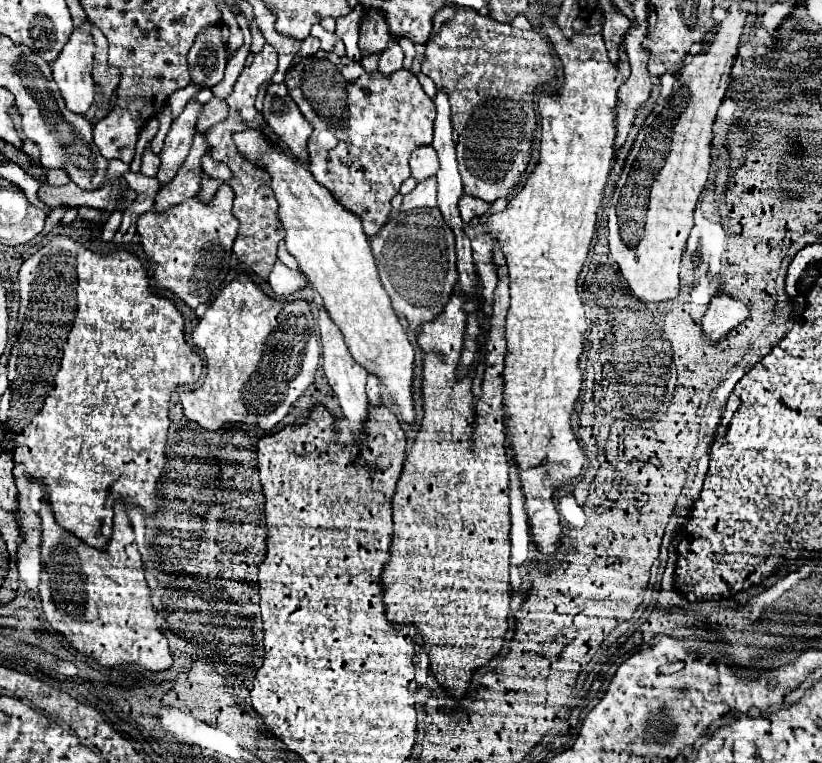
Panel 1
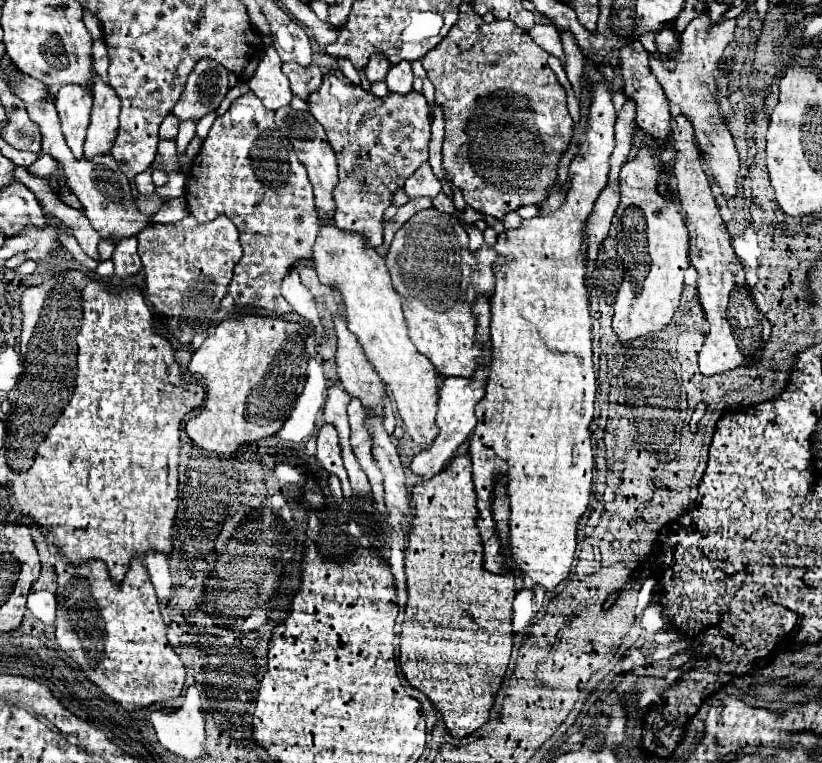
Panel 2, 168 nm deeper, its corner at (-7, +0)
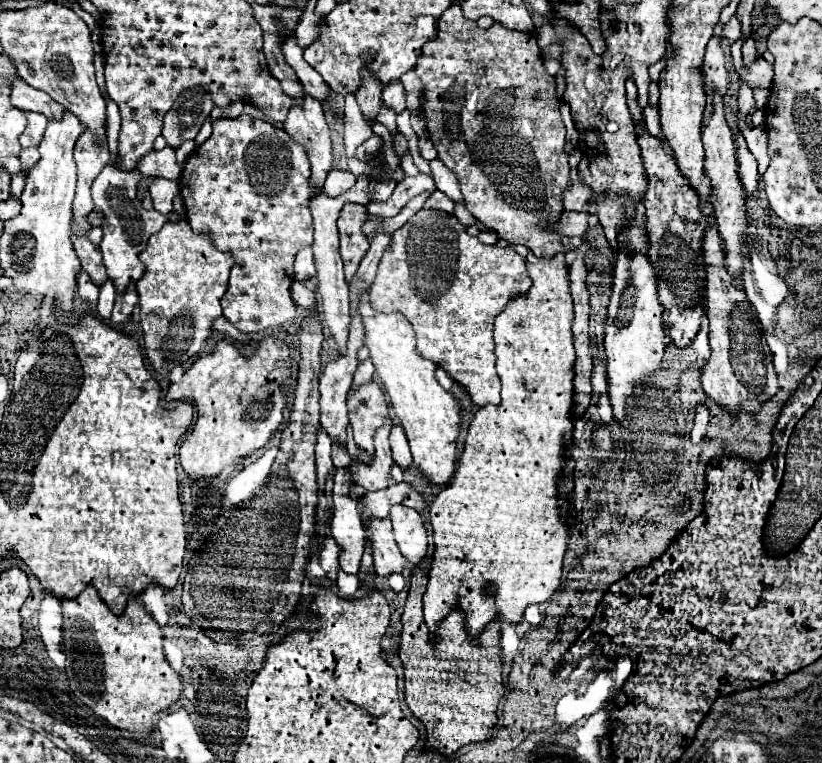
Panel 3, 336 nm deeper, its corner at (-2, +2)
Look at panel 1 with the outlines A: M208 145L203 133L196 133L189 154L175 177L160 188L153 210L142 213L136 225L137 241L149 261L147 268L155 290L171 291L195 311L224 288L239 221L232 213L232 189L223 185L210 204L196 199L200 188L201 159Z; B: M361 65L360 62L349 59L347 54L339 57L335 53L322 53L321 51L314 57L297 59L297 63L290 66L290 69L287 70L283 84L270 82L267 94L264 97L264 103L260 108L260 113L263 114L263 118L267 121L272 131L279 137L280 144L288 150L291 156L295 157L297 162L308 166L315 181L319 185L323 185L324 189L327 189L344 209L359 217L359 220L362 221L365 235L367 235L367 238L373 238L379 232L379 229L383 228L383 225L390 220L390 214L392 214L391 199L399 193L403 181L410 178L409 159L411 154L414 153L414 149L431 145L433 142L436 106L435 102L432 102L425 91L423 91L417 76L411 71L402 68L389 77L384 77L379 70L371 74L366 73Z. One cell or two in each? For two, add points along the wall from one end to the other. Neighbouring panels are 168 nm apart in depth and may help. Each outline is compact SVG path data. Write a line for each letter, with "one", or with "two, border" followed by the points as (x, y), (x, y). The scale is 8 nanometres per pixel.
A: two, border (195, 196), (190, 196), (162, 212), (153, 210)
B: two, border (284, 83), (286, 91), (298, 107), (299, 112), (312, 127), (307, 141), (307, 165)

